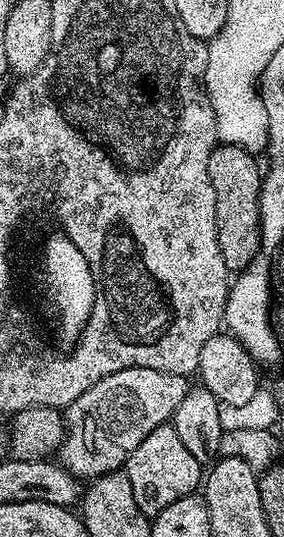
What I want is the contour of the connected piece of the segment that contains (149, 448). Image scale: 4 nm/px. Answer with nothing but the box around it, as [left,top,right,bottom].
[126,423,202,519]

